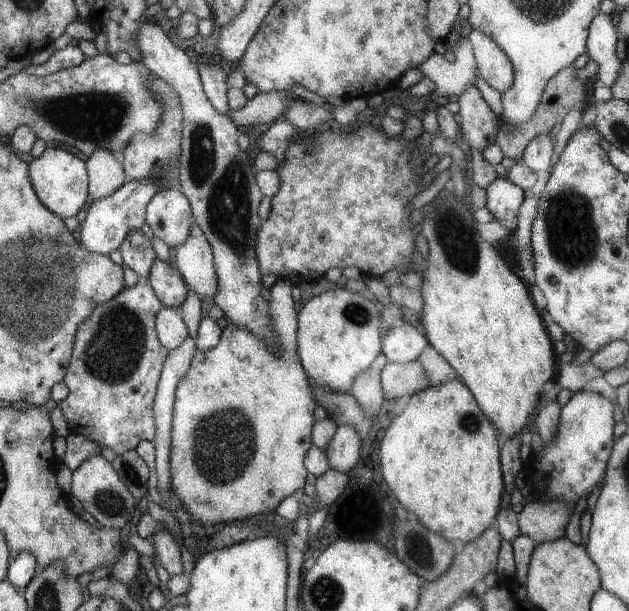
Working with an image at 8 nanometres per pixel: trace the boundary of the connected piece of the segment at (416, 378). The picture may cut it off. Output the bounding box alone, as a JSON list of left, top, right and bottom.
[380,360,430,400]

